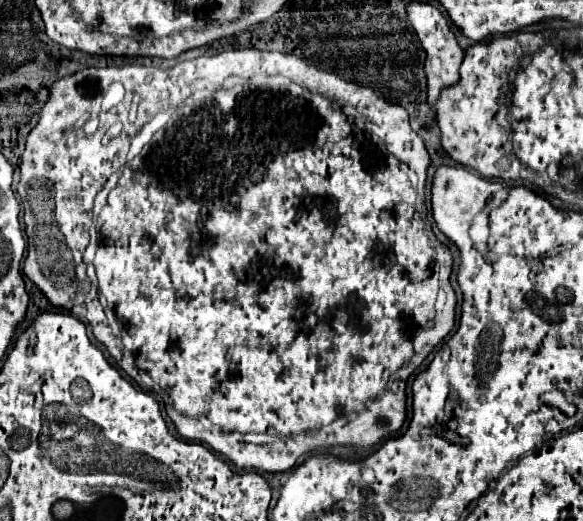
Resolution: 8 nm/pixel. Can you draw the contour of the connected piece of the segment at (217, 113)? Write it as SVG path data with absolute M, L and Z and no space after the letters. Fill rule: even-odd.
M228 50L228 52L220 52L220 54L216 54L216 56L202 56L202 58L196 58L196 60L190 60L190 62L180 62L180 64L176 64L176 66L175 66L175 65L174 65L174 64L173 64L173 59L174 59L174 58L160 58L160 59L162 59L162 60L163 60L163 59L166 59L166 60L170 60L170 61L172 61L172 62L171 62L171 63L172 63L172 65L171 65L171 66L172 66L172 68L146 68L146 66L144 66L144 65L140 65L140 64L133 64L133 63L132 63L132 64L126 64L126 65L124 65L124 66L120 66L120 67L118 67L118 66L108 66L108 67L90 67L90 68L86 68L86 70L82 70L82 72L76 72L76 74L72 74L72 76L66 76L66 78L62 78L62 80L60 80L60 82L56 82L56 84L54 84L54 86L52 86L52 90L50 90L50 98L48 98L48 102L46 102L46 104L44 104L44 108L42 108L42 114L40 114L40 120L38 120L38 124L36 124L36 126L34 126L34 130L32 130L32 132L30 132L30 136L28 136L28 142L26 142L26 150L24 150L24 156L22 156L22 166L20 166L20 174L22 174L22 180L20 180L20 184L18 184L18 196L20 196L20 202L22 202L22 206L24 206L24 208L26 208L26 210L30 210L30 212L32 212L32 218L34 218L34 224L32 224L32 226L28 226L28 228L26 228L26 234L28 234L28 256L26 256L26 260L24 260L24 274L26 274L26 276L28 276L28 278L30 278L30 280L32 280L32 282L34 282L34 284L36 284L36 286L38 286L38 290L42 290L42 292L44 292L44 296L46 296L46 298L48 298L48 300L50 300L50 304L52 304L52 306L58 306L58 308L68 308L68 310L70 310L70 312L72 312L72 314L74 314L74 316L76 316L76 318L84 318L84 320L86 320L86 322L88 322L88 324L90 324L90 326L92 326L92 332L94 332L94 336L96 336L96 340L100 340L100 342L102 342L102 344L104 344L104 346L106 346L106 350L108 350L108 352L110 352L110 354L112 354L112 358L114 358L114 360L116 360L116 364L118 364L118 366L120 366L120 368L122 368L122 370L124 370L124 372L126 372L126 374L128 374L128 376L130 376L130 378L132 378L132 380L136 380L136 382L140 382L140 370L142 370L142 371L144 371L144 376L148 376L148 380L152 380L152 392L154 392L154 394L158 394L158 396L162 396L162 400L164 400L164 402L166 402L166 398L170 398L170 408L168 408L168 404L166 404L166 412L168 412L168 416L170 416L170 418L172 418L172 422L174 422L174 426L176 426L176 430L178 430L178 432L180 432L180 434L182 434L182 436L184 436L184 438L188 438L188 440L198 440L198 442L204 442L204 444L208 444L208 446L210 446L210 448L214 448L214 450L216 450L216 452L220 452L220 454L224 454L224 456L226 456L226 458L228 458L228 460L230 460L230 462L234 462L234 464L236 464L236 466L238 466L238 468L256 468L256 470L264 470L264 472L284 472L284 470L290 470L290 468L292 468L292 466L294 466L294 464L296 464L296 462L298 462L298 458L300 458L300 456L302 456L302 454L308 454L308 452L318 452L318 450L326 450L326 448L328 448L328 446L338 446L338 444L344 444L344 446L352 446L352 448L358 448L358 450L362 450L362 448L370 448L370 446L376 446L376 444L380 444L380 442L384 442L384 440L386 440L386 438L388 438L388 436L390 436L390 434L394 434L394 432L398 432L398 430L400 430L400 428L402 428L402 424L404 424L404 420L406 420L406 392L404 392L404 390L406 390L406 380L400 380L400 376L392 376L392 374L394 374L394 372L396 372L396 370L398 370L398 368L400 368L400 366L402 366L402 364L404 364L404 362L406 362L406 360L410 360L410 358L412 358L412 354L414 354L414 350L412 350L412 338L414 338L414 334L420 334L420 330L418 330L418 328L420 328L420 320L424 320L424 318L426 318L426 320L428 320L428 318L430 318L430 308L432 308L432 304L434 304L434 302L436 302L436 304L434 304L434 306L436 306L436 312L434 312L434 318L430 318L430 320L428 320L428 324L426 324L426 326L422 326L422 334L430 334L430 330L432 330L432 334L434 334L434 330L436 330L436 334L442 334L442 332L440 332L440 330L442 330L442 328L440 328L440 326L448 326L448 332L446 332L446 330L444 330L444 334L450 334L450 330L452 330L452 326L454 326L454 304L456 304L456 296L454 296L454 290L452 290L452 286L450 286L450 282L448 282L448 280L442 280L442 282L440 282L440 292L438 292L438 274L436 274L436 272L434 272L434 250L432 250L432 252L430 252L430 250L428 250L428 252L426 252L426 246L428 246L428 244L426 244L426 242L428 242L428 238L426 238L426 233L425 233L425 226L426 226L426 222L425 222L425 220L426 220L426 216L427 216L427 214L428 214L428 212L427 212L427 208L426 208L426 204L425 204L425 193L424 193L424 187L425 187L425 182L426 182L426 178L427 178L427 172L428 172L428 166L430 166L430 156L428 156L428 150L426 150L426 146L424 146L424 142L422 142L422 138L420 138L420 136L418 136L418 134L416 134L416 132L414 132L414 130L412 130L412 128L410 128L410 122L408 122L408 112L406 112L406 110L404 110L404 108L402 108L402 106L400 106L400 104L392 104L392 102L386 102L386 100L384 100L384 98L378 98L378 96L376 96L376 94L374 94L374 90L372 90L372 88L368 88L368 86L358 86L358 84L354 84L354 82L346 82L346 80L342 80L342 78L338 78L338 76L336 76L336 74L330 74L330 72L324 72L324 70L318 70L318 68L314 68L314 66L308 66L308 64L304 64L304 62L302 62L302 60L300 60L300 58L296 58L296 56L292 56L292 54L282 54L282 52L260 52L260 50ZM96 94L104 94L104 96L106 96L106 98L104 98L104 100L94 100L94 96L96 96ZM170 196L176 196L176 200L174 200L174 202L172 202L172 200L168 200L168 198L170 198Z

